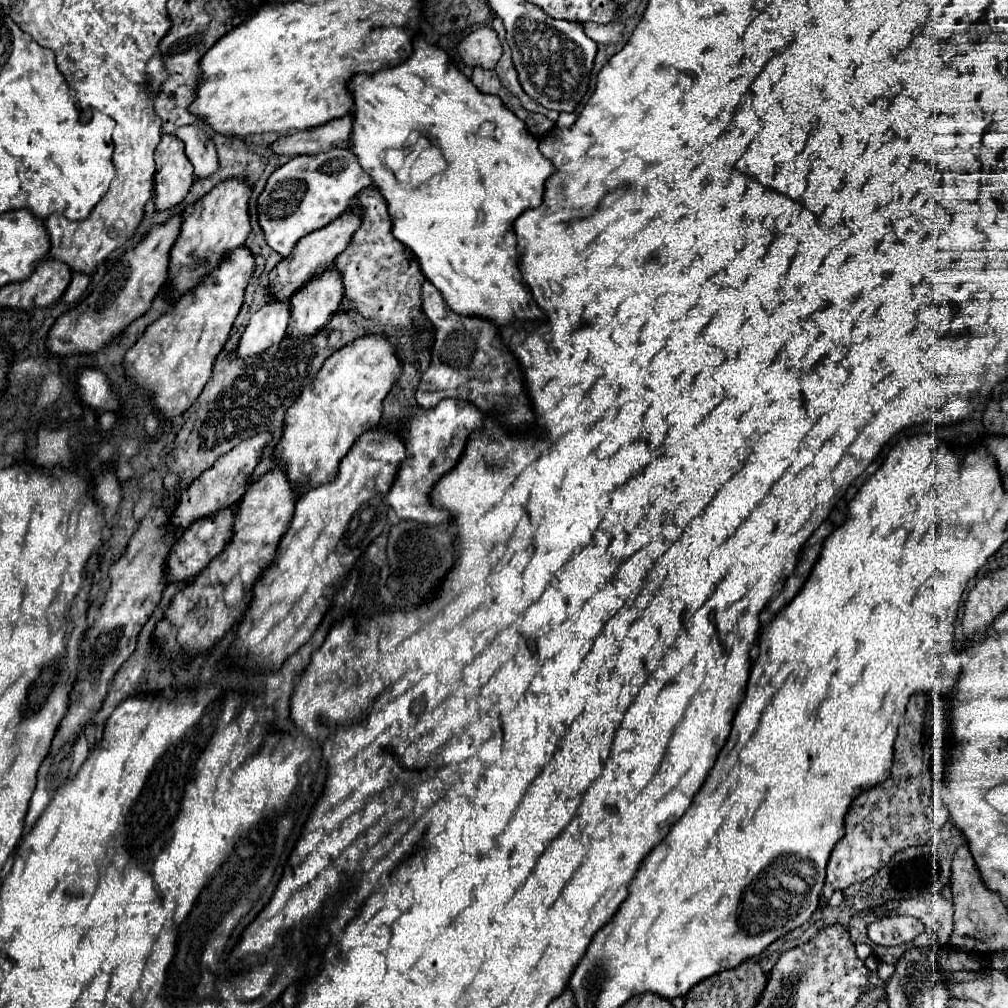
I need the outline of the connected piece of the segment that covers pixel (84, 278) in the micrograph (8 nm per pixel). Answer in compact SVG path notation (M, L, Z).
M74 273L74 275L72 275L72 281L70 281L68 289L66 289L66 293L62 295L62 303L68 303L68 305L70 305L70 303L76 303L76 301L82 297L82 293L86 291L88 281L90 281L88 275Z

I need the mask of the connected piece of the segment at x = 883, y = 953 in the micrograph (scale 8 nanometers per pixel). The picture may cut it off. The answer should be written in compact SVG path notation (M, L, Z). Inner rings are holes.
M872 945L872 953L880 959L880 961L884 961L884 963L896 963L896 959L902 955L906 951L906 947L876 947L876 945Z

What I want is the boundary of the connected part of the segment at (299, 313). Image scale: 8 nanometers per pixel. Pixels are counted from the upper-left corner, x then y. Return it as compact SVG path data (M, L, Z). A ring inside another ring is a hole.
M326 269L320 277L306 283L290 299L290 337L312 337L338 311L342 301L342 281L334 269Z

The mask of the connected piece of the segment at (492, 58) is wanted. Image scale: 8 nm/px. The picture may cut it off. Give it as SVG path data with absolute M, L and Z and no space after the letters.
M480 27L458 45L458 53L462 55L464 63L472 67L480 65L484 69L494 69L502 55L502 45L492 27Z

